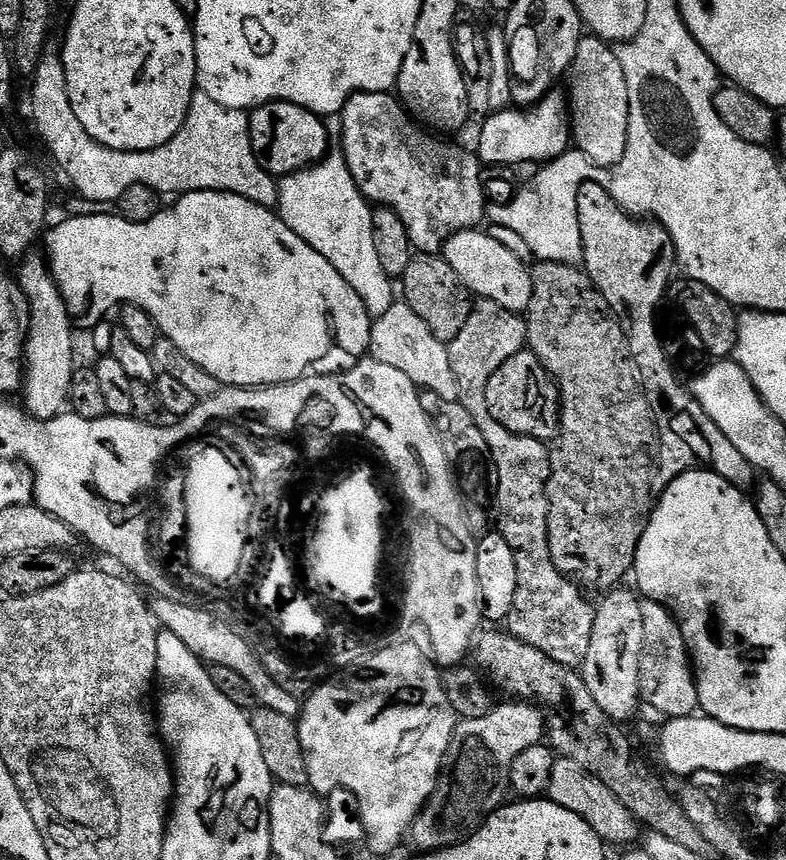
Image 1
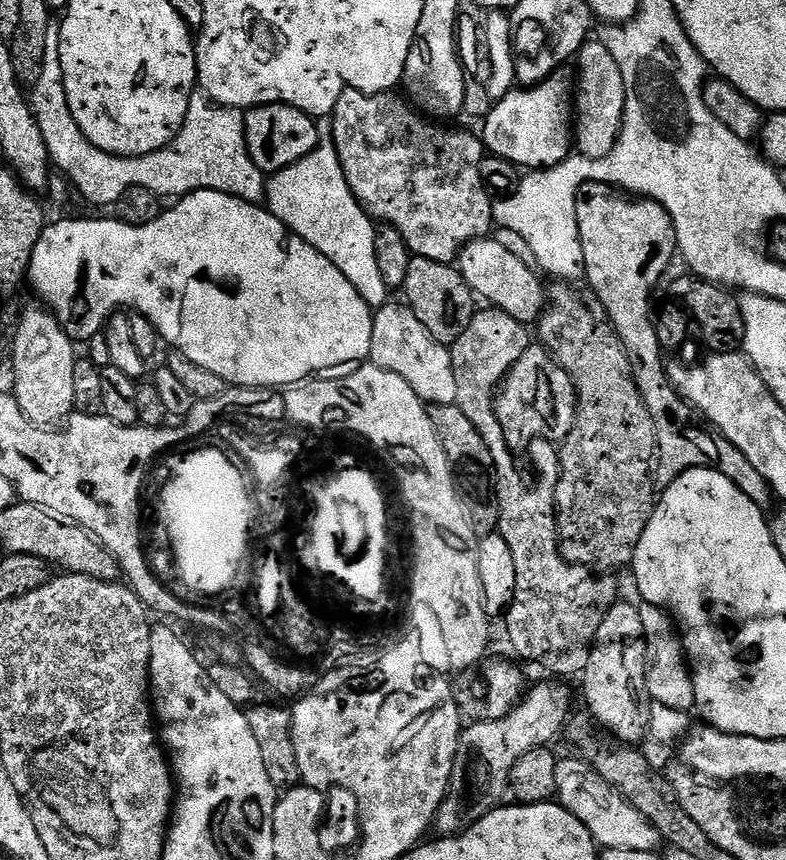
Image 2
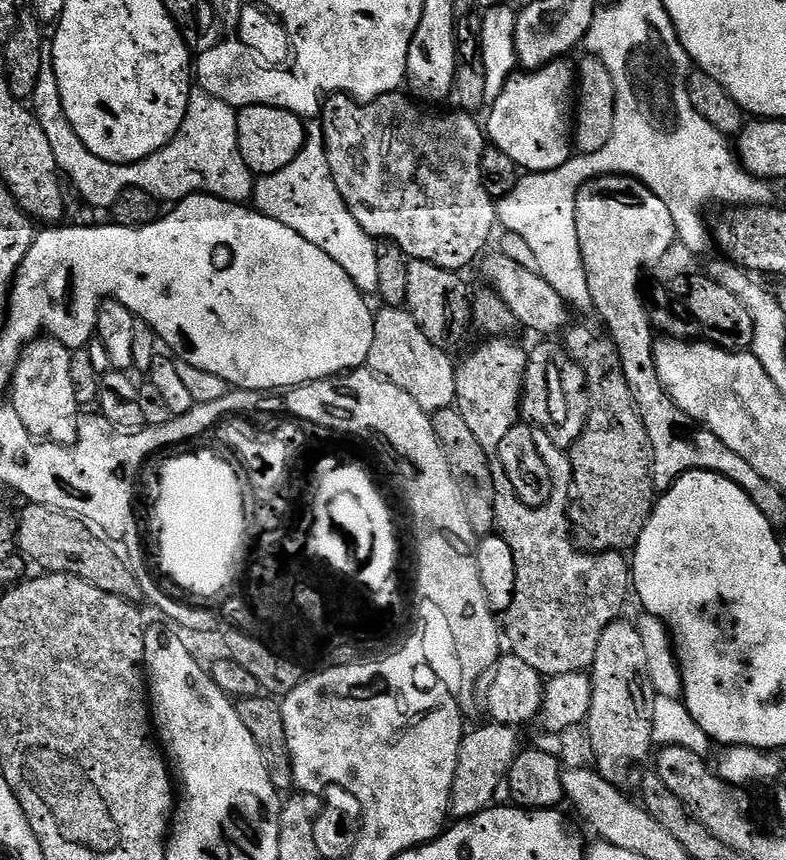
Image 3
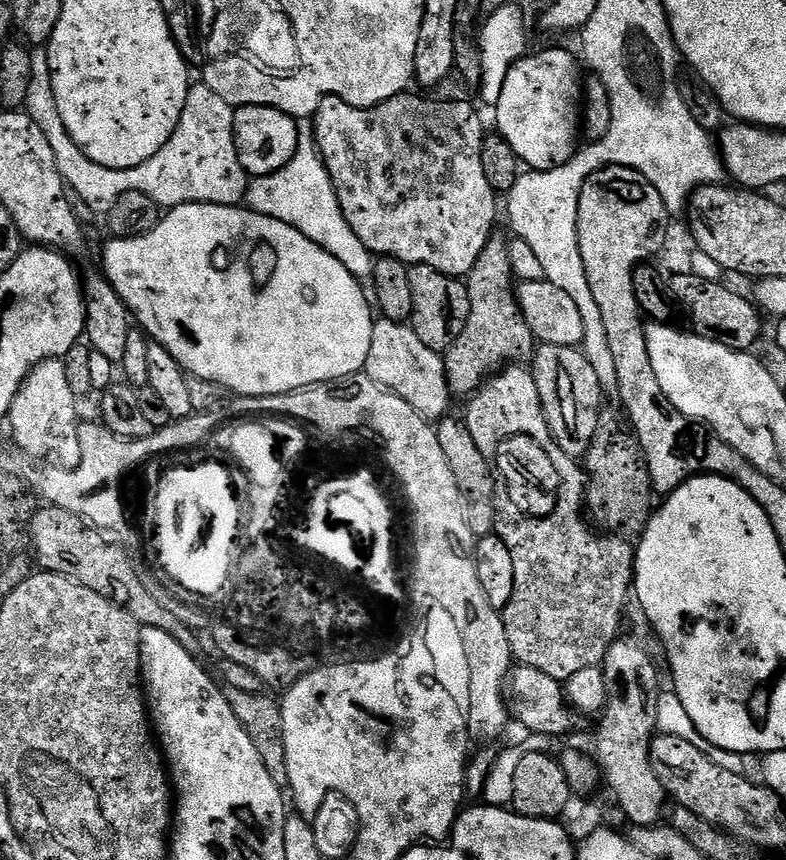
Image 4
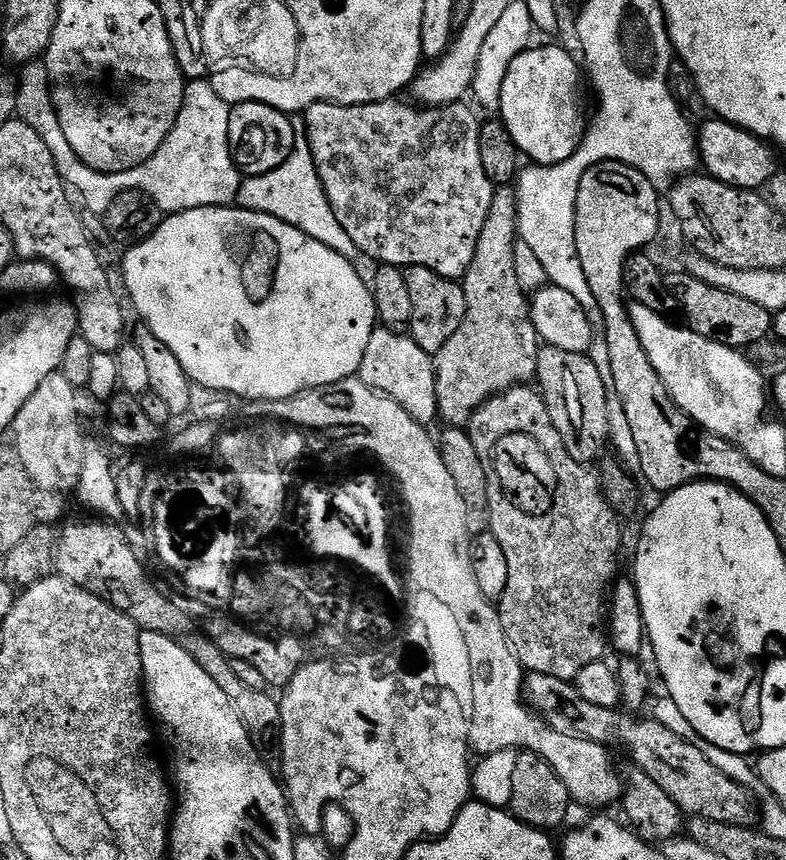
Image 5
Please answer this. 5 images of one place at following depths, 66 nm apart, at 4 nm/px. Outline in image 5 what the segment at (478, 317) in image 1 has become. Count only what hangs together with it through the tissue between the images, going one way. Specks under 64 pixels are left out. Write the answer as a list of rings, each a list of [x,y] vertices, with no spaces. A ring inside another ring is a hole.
[[[535,387],[509,388],[499,396],[487,400],[468,421],[466,431],[474,442],[474,450],[478,450],[478,458],[482,458],[482,466],[489,469],[493,467],[498,440],[508,434],[529,435],[542,446],[542,450],[552,452],[552,460],[556,460],[556,472],[560,472],[560,500],[556,500],[556,512],[552,512],[548,520],[528,520],[528,516],[520,516],[520,512],[512,512],[512,508],[504,504],[503,488],[499,484],[498,474],[489,470],[486,474],[490,494],[488,527],[496,524],[494,538],[498,538],[498,543],[506,553],[506,562],[510,569],[510,579],[507,580],[506,590],[498,601],[498,611],[502,630],[512,653],[516,655],[516,661],[528,672],[550,674],[550,678],[575,681],[576,676],[586,670],[586,666],[604,660],[604,651],[609,651],[610,648],[608,614],[610,593],[618,576],[616,571],[620,568],[621,517],[605,498],[599,475],[589,465],[580,464],[570,458],[564,448],[562,434],[558,434],[550,418],[544,397]]]

